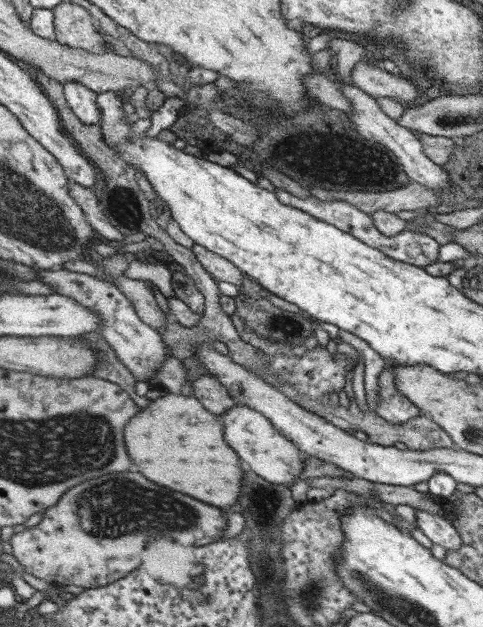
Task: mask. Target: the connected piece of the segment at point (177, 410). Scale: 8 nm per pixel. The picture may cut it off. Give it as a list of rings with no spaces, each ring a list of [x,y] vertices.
[[[173,393],[151,400],[138,413],[125,422],[123,440],[131,463],[145,479],[221,509],[235,503],[242,470],[238,455],[223,440],[223,426],[217,415],[209,413],[192,395]]]

